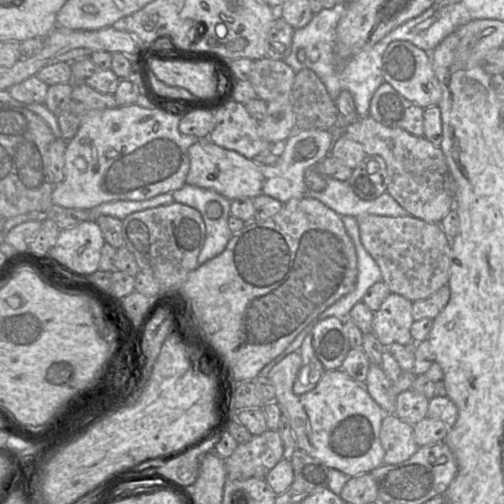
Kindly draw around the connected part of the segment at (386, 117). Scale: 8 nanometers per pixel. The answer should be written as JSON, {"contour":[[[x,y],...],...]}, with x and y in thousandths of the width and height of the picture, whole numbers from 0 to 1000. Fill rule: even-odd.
{"contour":[[[764,161],[736,196],[732,228],[764,250],[841,270],[841,214],[808,198]]]}

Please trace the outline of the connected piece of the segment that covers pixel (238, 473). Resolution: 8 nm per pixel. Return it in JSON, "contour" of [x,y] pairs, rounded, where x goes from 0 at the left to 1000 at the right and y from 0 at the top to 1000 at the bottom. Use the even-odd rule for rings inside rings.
{"contour":[[[530,851],[516,863],[500,863],[486,879],[472,879],[456,907],[446,911],[450,948],[484,952],[498,946],[522,948],[562,909],[567,889],[552,855]]]}

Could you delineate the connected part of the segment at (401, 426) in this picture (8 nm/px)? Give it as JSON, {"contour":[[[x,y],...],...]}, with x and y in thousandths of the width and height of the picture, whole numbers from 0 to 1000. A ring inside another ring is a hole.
{"contour":[[[762,821],[754,873],[764,895],[762,921],[790,921],[812,911],[831,889],[819,869],[819,845],[784,821]]]}

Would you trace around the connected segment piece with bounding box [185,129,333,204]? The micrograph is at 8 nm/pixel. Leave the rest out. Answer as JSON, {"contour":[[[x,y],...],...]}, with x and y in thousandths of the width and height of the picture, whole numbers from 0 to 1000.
{"contour":[[[585,258],[552,294],[554,317],[542,327],[512,325],[468,300],[440,294],[413,274],[397,276],[373,296],[377,331],[367,363],[423,377],[456,399],[470,393],[536,389],[569,403],[609,381],[603,345],[655,306],[661,288],[657,258]]]}

